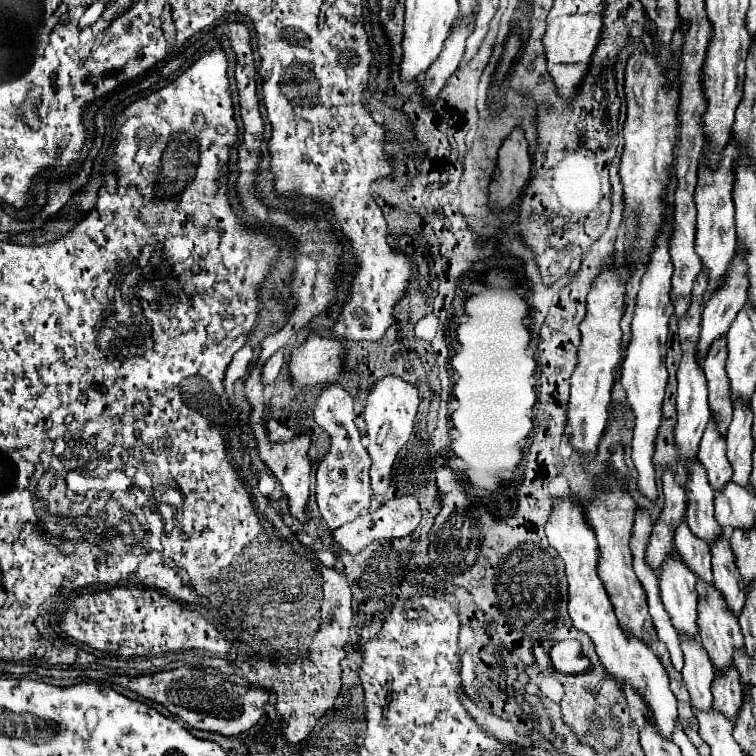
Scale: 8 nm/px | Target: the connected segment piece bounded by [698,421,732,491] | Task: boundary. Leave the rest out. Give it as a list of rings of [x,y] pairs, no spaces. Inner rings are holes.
[[[710,421],[708,429],[704,431],[698,459],[704,465],[704,469],[708,473],[710,487],[714,491],[720,491],[720,489],[724,489],[726,483],[730,483],[730,479],[732,479],[732,467],[728,465],[724,437],[720,433],[716,433],[714,421]]]

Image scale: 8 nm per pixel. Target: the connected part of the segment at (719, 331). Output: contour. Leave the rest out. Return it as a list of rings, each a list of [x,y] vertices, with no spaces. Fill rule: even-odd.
[[[736,253],[734,261],[732,261],[732,269],[730,269],[724,285],[720,289],[716,289],[716,293],[712,293],[704,305],[700,337],[696,343],[698,361],[704,361],[710,345],[728,333],[736,313],[746,303],[746,289],[748,289],[746,265],[740,261],[740,257]]]

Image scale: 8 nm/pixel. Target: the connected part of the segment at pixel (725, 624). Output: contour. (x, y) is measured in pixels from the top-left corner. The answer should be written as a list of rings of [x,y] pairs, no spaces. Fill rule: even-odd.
[[[698,581],[696,585],[698,591],[698,627],[700,627],[700,639],[702,639],[702,647],[706,649],[714,671],[716,673],[724,673],[732,667],[732,657],[734,651],[742,651],[744,649],[744,637],[740,633],[740,625],[736,621],[736,617],[728,611],[722,595],[716,591],[716,587],[712,585],[704,585],[702,581]]]

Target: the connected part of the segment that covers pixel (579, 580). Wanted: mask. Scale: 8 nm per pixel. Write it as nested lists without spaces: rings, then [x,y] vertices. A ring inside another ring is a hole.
[[[562,499],[558,505],[554,505],[550,521],[546,525],[546,537],[550,541],[550,547],[556,549],[558,557],[566,565],[566,577],[568,577],[568,613],[572,619],[574,629],[588,633],[588,637],[594,641],[596,653],[600,657],[602,667],[606,673],[618,681],[622,687],[628,683],[644,701],[650,721],[656,725],[658,733],[666,739],[672,737],[676,729],[676,697],[672,695],[668,687],[668,675],[660,663],[660,659],[644,645],[642,641],[630,641],[626,639],[622,627],[618,625],[618,619],[614,615],[614,607],[610,601],[610,595],[604,589],[604,583],[598,577],[598,543],[594,537],[594,531],[590,523],[586,521],[584,511],[574,505],[570,499]]]

